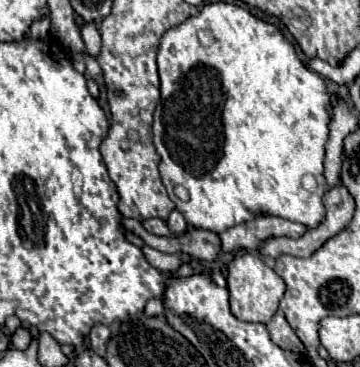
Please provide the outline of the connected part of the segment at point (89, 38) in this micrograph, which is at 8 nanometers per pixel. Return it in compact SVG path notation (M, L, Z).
M95 24L83 25L80 29L80 33L85 44L85 50L94 58L98 57L102 42L100 33Z

